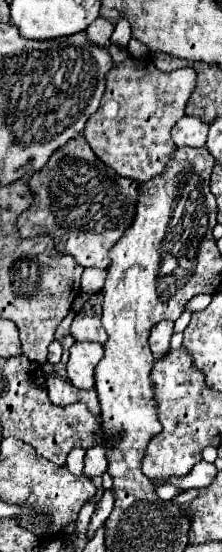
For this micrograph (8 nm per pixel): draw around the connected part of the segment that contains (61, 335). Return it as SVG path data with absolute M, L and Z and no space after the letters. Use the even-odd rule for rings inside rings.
M68 314L68 316L60 322L60 326L56 328L56 340L62 344L62 350L64 350L64 352L62 352L62 362L60 362L60 364L66 364L66 362L68 362L68 348L76 342L74 336L70 334L70 322L72 322L72 318L74 318L74 316Z

